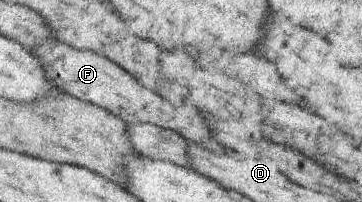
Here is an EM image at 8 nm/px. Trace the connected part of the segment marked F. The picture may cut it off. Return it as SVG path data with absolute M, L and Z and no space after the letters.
M48 41L48 43L50 43L50 47L36 47L36 49L29 50L34 55L40 55L40 59L46 67L48 79L53 82L53 85L60 87L63 93L110 110L116 114L116 117L124 119L130 125L156 123L160 127L170 129L170 121L176 119L176 107L170 101L162 99L152 89L146 89L120 65L116 65L114 61L110 61L98 53L92 53L92 51L78 51L78 49L58 43L58 41Z

